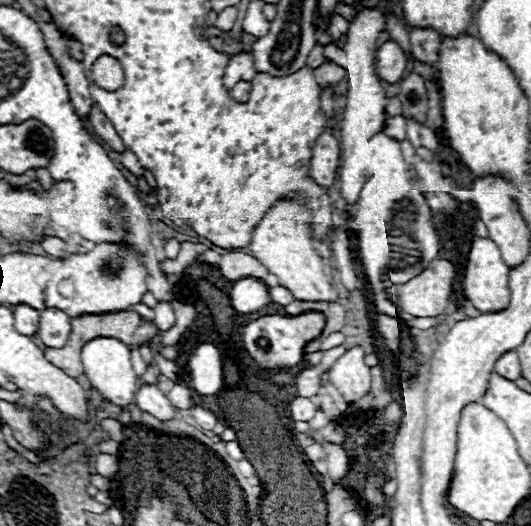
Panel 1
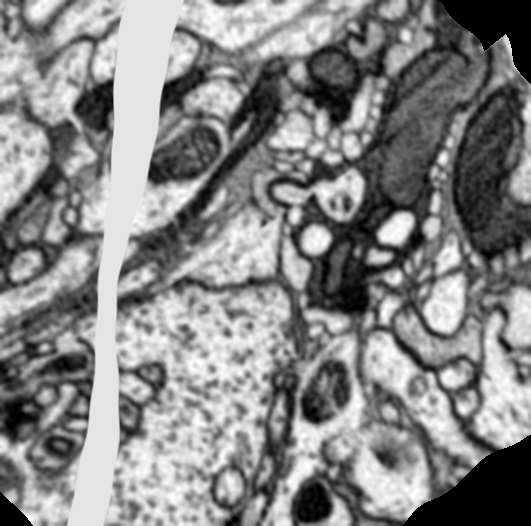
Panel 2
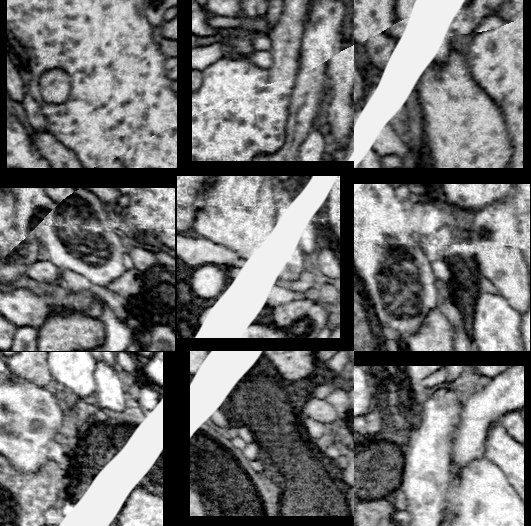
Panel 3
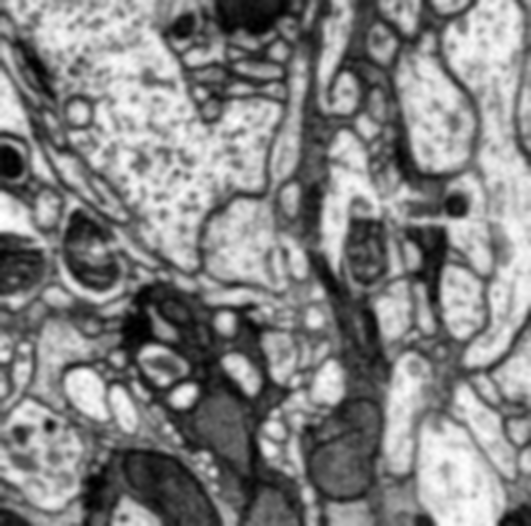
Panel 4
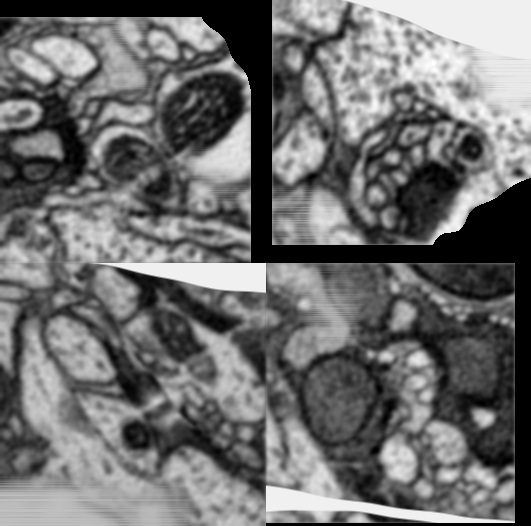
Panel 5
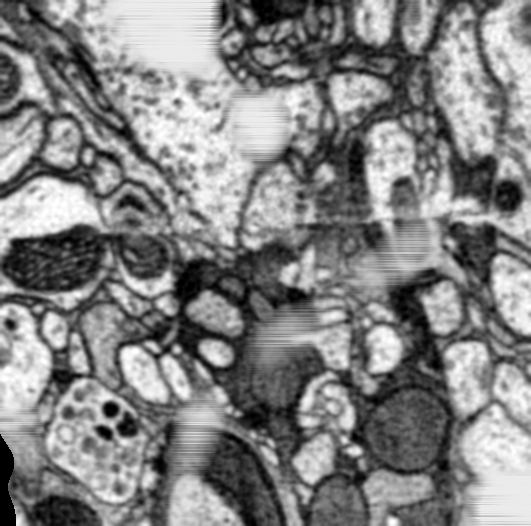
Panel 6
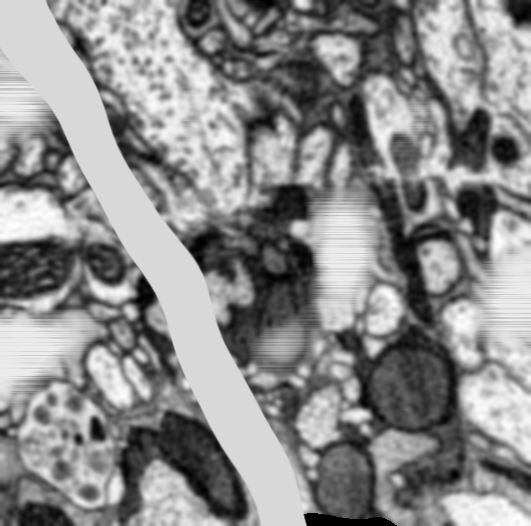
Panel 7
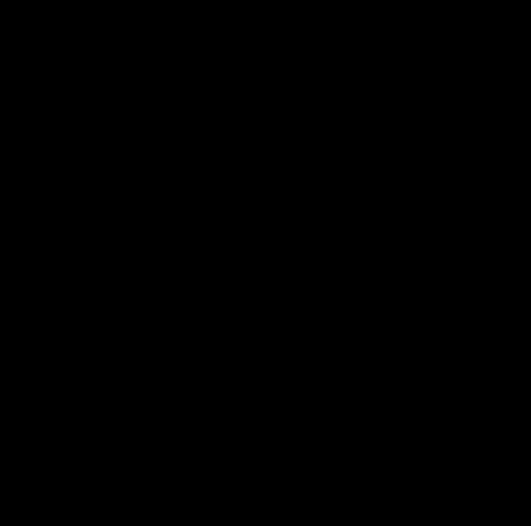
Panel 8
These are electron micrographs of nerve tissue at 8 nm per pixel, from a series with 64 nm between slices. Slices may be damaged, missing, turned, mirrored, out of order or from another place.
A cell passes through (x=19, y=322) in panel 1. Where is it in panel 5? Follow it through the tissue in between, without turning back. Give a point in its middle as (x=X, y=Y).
(x=162, y=44)

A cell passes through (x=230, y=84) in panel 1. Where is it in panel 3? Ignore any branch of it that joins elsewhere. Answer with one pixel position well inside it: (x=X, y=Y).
(x=198, y=58)

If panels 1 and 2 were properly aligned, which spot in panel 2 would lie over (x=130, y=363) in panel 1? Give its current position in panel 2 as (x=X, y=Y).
(x=433, y=291)

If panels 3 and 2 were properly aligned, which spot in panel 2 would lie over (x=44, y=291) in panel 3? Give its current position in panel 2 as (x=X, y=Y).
(x=400, y=389)

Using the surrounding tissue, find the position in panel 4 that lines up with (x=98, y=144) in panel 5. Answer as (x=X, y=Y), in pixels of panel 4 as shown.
(x=111, y=298)

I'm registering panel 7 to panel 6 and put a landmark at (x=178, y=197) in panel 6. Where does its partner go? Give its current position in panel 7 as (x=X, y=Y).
(x=178, y=182)

